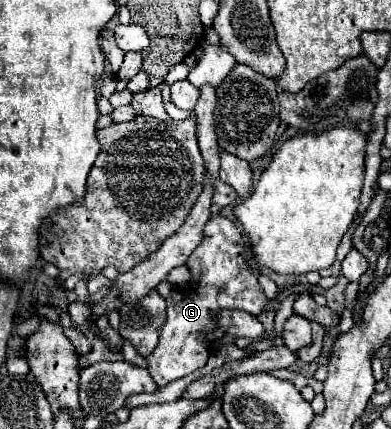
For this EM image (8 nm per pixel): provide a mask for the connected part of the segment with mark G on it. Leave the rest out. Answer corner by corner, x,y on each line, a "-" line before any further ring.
215,215
207,221
203,241
187,259
191,281
185,291
173,289
167,297
167,321
161,329
159,343
151,355
145,357
147,369
159,387
177,381
193,371
205,367
211,357
207,335
217,327
217,313
223,309
243,309
251,315
259,315
269,303
253,269
245,257
245,239
241,229
223,215

